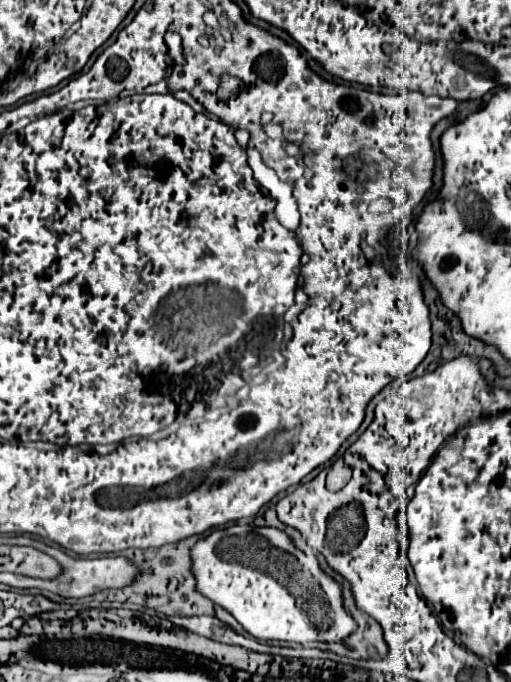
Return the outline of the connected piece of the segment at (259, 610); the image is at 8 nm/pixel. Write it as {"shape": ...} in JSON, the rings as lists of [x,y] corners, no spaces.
{"shape":[[[234,524],[214,530],[208,538],[192,548],[192,570],[198,580],[198,592],[226,608],[246,632],[258,640],[292,640],[292,642],[340,642],[356,628],[352,616],[344,610],[340,584],[332,580],[314,556],[296,550],[290,538],[276,528],[256,528],[252,524]]]}

